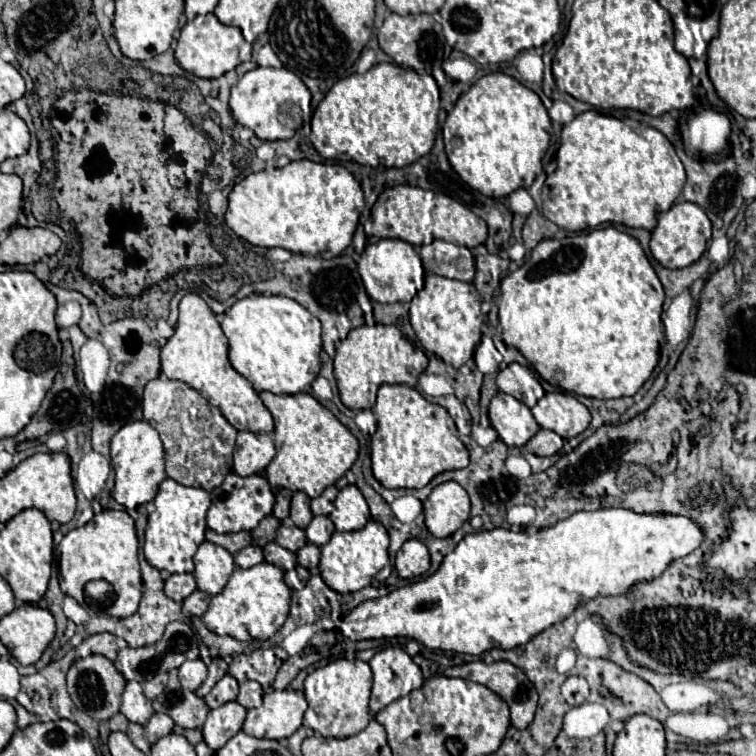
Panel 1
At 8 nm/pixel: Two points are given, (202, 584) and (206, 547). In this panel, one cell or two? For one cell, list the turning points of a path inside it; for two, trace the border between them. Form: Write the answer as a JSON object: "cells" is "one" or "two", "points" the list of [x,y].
{"cells":"one","points":[[203,583]]}

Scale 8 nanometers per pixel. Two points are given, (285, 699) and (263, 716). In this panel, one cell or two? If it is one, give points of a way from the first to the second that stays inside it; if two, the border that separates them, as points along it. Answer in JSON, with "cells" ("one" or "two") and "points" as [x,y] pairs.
{"cells":"one","points":[[268,717]]}

